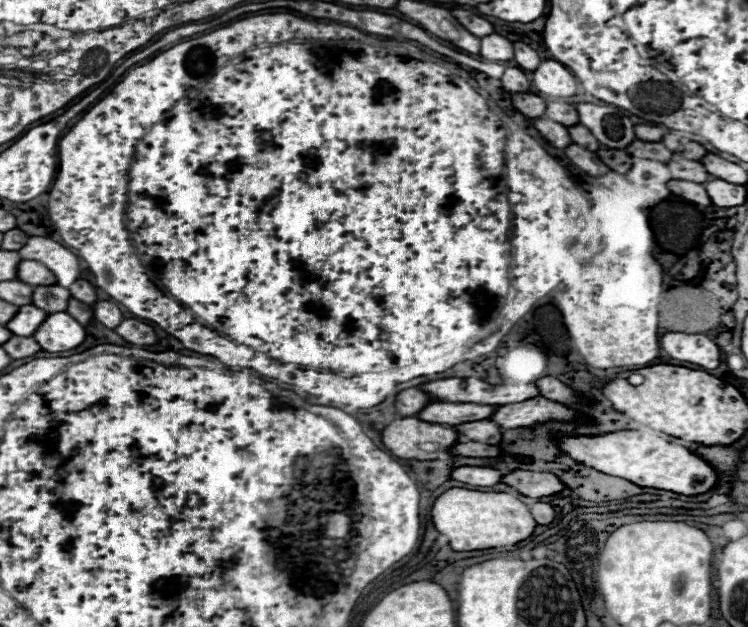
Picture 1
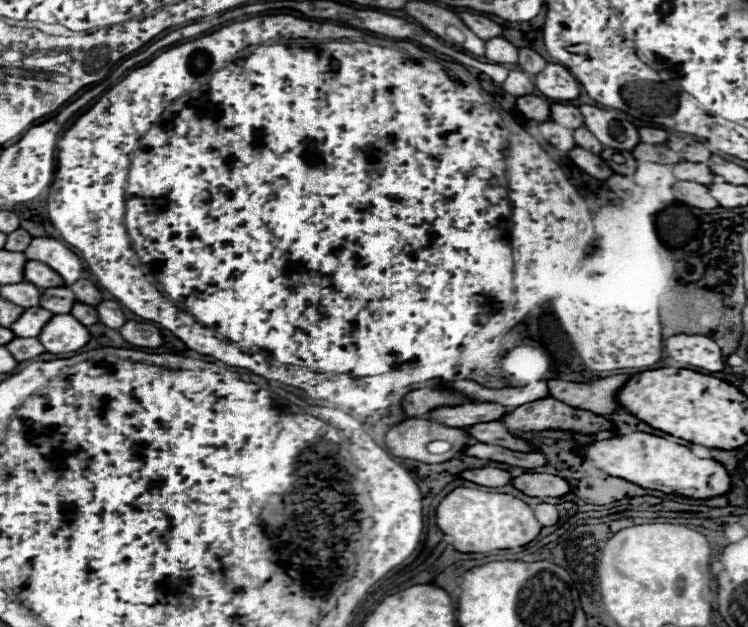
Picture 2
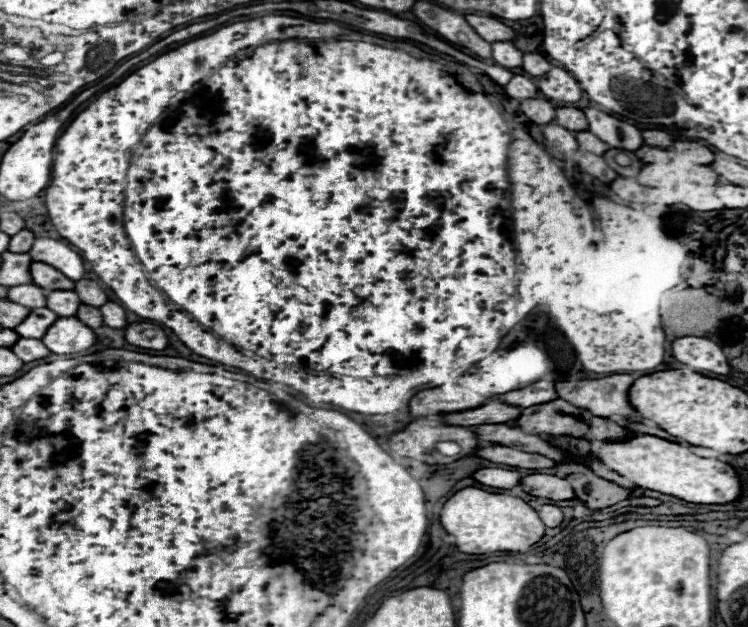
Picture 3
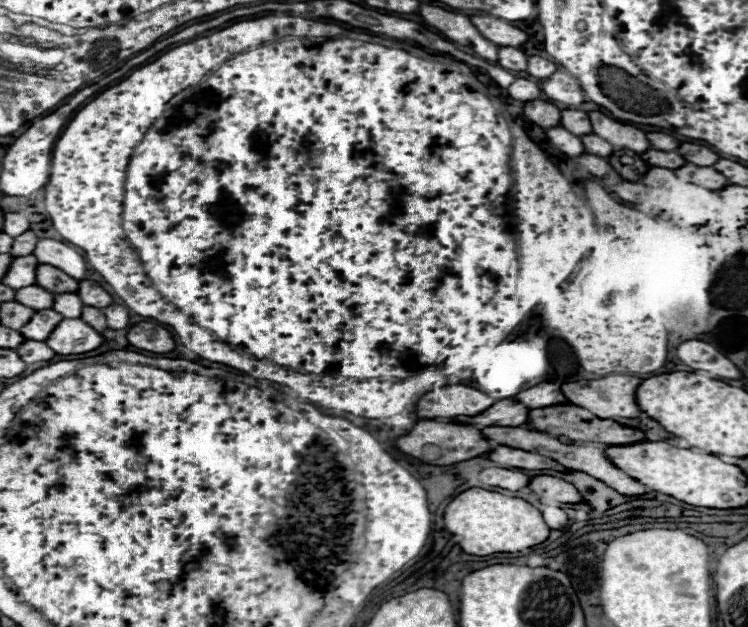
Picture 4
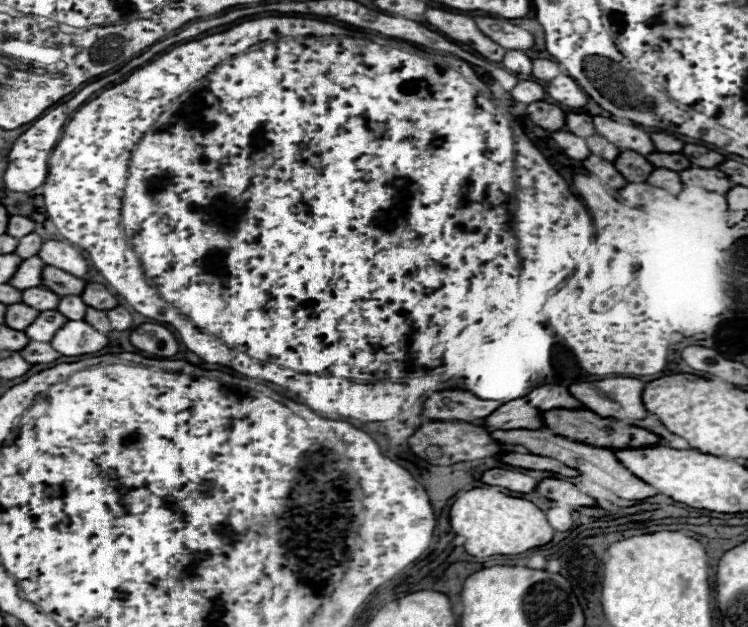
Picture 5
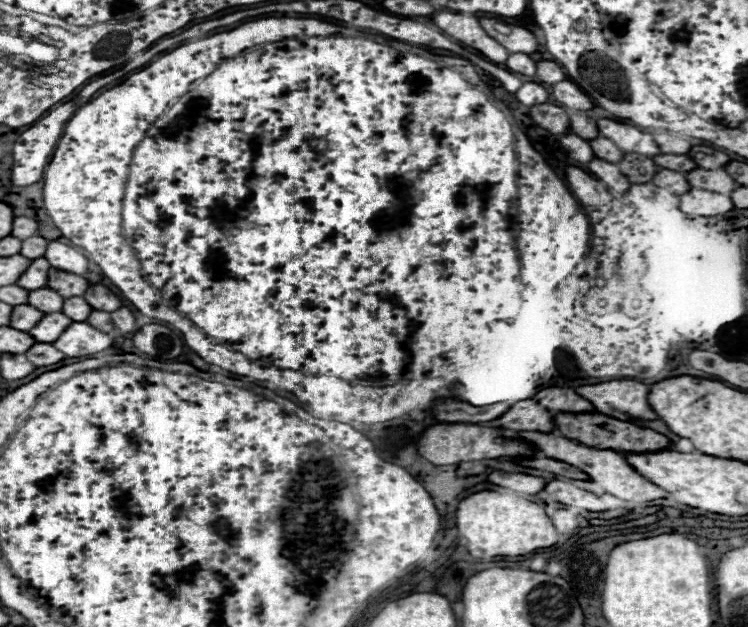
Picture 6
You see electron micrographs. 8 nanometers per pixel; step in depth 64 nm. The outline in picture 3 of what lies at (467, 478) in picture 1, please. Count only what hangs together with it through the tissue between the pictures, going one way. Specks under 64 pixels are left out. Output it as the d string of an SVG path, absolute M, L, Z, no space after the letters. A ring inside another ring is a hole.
M482 468L474 474L474 478L480 484L492 486L492 488L516 488L522 482L522 476L518 472L512 470L504 470L504 468Z

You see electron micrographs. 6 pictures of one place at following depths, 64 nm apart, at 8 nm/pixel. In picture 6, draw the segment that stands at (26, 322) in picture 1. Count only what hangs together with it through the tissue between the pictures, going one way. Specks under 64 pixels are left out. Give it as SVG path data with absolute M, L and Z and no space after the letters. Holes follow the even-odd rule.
M46 314L32 330L30 336L36 338L36 342L56 342L58 336L64 332L64 328L68 328L72 324L72 320L64 314Z

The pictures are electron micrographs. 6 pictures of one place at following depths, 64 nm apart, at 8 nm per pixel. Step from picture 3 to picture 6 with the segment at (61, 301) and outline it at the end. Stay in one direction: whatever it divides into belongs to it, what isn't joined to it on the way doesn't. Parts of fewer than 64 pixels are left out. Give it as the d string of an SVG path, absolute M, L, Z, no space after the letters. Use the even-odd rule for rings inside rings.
M72 296L72 298L66 298L62 312L74 322L86 322L92 308L88 306L88 302L84 302L82 296Z

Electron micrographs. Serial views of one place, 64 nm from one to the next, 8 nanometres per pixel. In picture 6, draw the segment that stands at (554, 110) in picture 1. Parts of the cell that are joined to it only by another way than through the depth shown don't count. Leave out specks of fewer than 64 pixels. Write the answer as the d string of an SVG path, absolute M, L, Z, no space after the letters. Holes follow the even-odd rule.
M572 114L570 124L572 124L572 134L576 134L576 136L580 136L584 140L594 140L594 138L600 136L600 130L598 130L594 118Z

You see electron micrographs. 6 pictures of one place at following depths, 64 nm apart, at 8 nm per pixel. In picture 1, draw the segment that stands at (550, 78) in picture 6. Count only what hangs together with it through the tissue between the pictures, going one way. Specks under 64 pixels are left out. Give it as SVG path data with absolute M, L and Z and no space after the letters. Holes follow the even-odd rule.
M514 42L514 60L522 70L528 70L528 72L534 72L540 64L540 56L536 54L536 50L532 50L524 42Z

